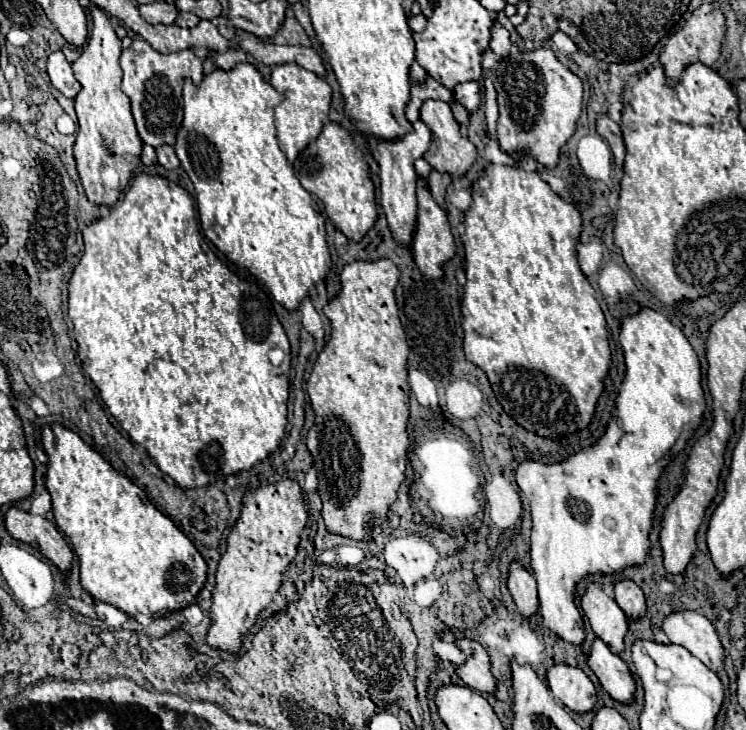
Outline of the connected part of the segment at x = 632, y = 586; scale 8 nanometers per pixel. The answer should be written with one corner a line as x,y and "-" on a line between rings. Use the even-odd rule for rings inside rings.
617,580
615,582
615,602
625,612
625,616
631,620
643,618
643,614
645,614
643,590
631,580

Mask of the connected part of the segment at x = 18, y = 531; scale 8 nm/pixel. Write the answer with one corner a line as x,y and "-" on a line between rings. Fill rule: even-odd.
11,508
5,514
5,526
15,540
23,544
31,544
33,548
39,546
39,552
47,560
51,560
65,578
69,576
71,564
73,564
73,552
67,546
65,538
59,534
59,530
53,526
53,522
49,522
47,518
23,512
19,508

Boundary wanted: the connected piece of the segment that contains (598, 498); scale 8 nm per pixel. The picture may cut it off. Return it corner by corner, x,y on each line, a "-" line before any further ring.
643,308
639,314
623,320
619,340
627,370
615,402
613,420
605,428
601,440
559,464
525,460
515,474
531,508
531,568
539,584
539,614
543,626
555,632
563,642
575,646
581,646
585,640
583,618
573,602
575,586
591,574
615,574
627,566
641,566
649,560
649,532
655,520
659,478
669,460
687,446
687,440
701,426
707,408
701,388
699,358
683,332
665,316
651,308

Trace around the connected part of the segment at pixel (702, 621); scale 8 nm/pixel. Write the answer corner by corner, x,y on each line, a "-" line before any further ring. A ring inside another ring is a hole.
673,612
665,618
663,632
667,634
671,644
687,648
711,672
723,670
723,646
719,642
719,636
713,624
699,612

